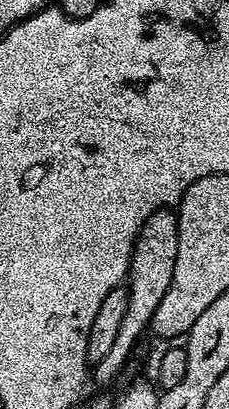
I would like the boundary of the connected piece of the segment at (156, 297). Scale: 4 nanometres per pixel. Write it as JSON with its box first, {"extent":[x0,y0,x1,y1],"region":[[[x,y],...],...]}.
{"extent":[93,208,178,384],"region":[[[159,208],[143,223],[131,251],[131,264],[127,268],[126,289],[128,305],[124,318],[118,327],[117,338],[105,355],[93,364],[93,380],[99,384],[111,384],[127,362],[131,351],[139,344],[139,339],[148,335],[154,311],[165,298],[169,282],[173,282],[173,266],[177,262],[178,215],[171,208]]]}

